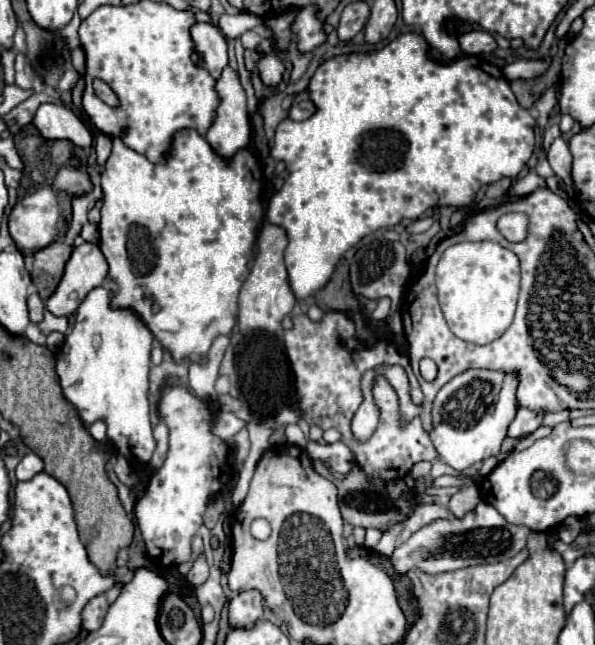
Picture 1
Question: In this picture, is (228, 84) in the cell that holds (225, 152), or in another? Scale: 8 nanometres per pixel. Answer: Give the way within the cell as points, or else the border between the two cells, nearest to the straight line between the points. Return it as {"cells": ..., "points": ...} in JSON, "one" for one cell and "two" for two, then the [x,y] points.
{"cells":"one","points":[[229,118]]}

